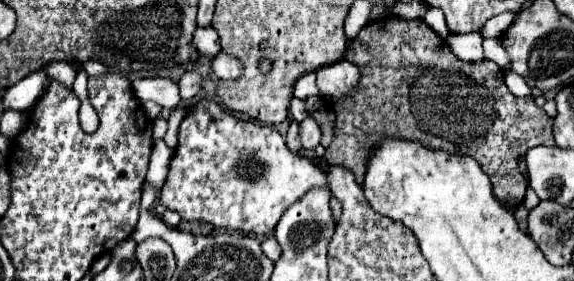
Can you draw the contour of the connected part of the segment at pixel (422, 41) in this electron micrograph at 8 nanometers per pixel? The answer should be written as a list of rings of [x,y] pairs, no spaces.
[[[384,17],[368,23],[360,35],[348,43],[344,59],[360,67],[360,83],[348,99],[340,99],[334,107],[334,139],[324,153],[328,163],[348,167],[354,173],[356,183],[364,183],[368,155],[382,143],[382,139],[394,137],[418,141],[428,149],[474,157],[490,177],[492,191],[502,207],[514,209],[524,201],[528,183],[518,167],[518,161],[536,145],[554,145],[552,117],[548,117],[544,109],[536,107],[532,97],[514,97],[504,85],[504,71],[496,63],[488,59],[464,63],[452,55],[450,47],[434,31],[430,31],[424,21],[400,21],[396,17]]]

